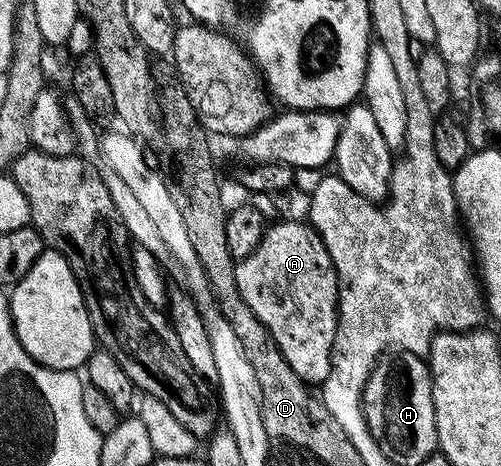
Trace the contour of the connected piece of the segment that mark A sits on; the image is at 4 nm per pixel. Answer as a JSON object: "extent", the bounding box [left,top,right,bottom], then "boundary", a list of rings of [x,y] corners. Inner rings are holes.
{"extent":[233,220,337,386],"boundary":[[[297,220],[270,223],[259,246],[247,258],[236,261],[233,269],[243,302],[267,326],[283,358],[287,358],[287,366],[310,386],[324,384],[331,374],[337,333],[337,271],[313,225]]]}

